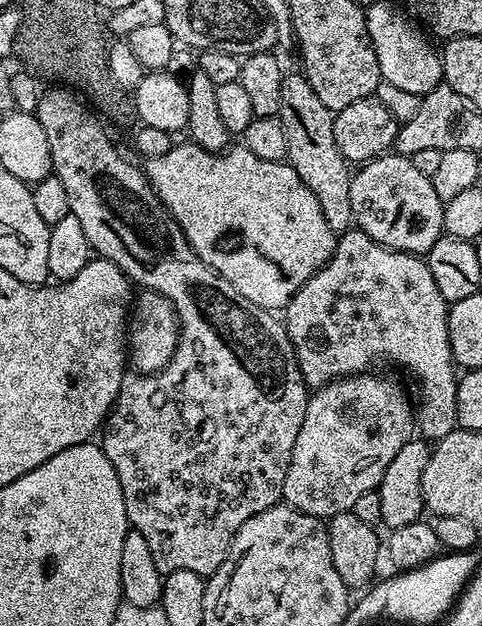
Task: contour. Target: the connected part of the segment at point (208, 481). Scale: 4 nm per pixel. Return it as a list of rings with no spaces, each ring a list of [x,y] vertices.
[[[51,86],[40,95],[37,102],[35,117],[41,122],[41,130],[45,130],[45,138],[49,138],[49,154],[53,175],[61,178],[65,185],[65,195],[69,197],[69,210],[76,216],[85,230],[85,238],[89,238],[92,253],[98,254],[102,259],[111,260],[126,274],[132,285],[148,292],[161,294],[175,308],[175,317],[179,320],[179,341],[173,350],[173,356],[159,372],[144,374],[134,370],[128,371],[121,382],[119,397],[115,406],[107,414],[107,419],[101,429],[101,447],[105,458],[117,470],[117,482],[121,482],[121,494],[125,498],[125,514],[130,527],[145,537],[149,550],[153,553],[153,562],[157,562],[157,570],[164,574],[173,570],[193,570],[193,574],[201,577],[212,576],[225,562],[231,549],[233,538],[249,518],[261,514],[261,510],[273,507],[283,500],[283,487],[285,474],[291,465],[293,442],[297,442],[297,434],[301,431],[301,422],[305,422],[307,397],[309,389],[303,380],[303,375],[297,362],[297,354],[293,342],[287,333],[287,325],[279,320],[274,311],[257,306],[249,302],[221,274],[217,274],[189,246],[185,234],[177,226],[177,222],[167,213],[167,209],[155,197],[151,183],[147,181],[146,171],[135,164],[130,164],[117,149],[111,145],[107,132],[102,128],[100,117],[78,95],[72,94],[66,87]]]

